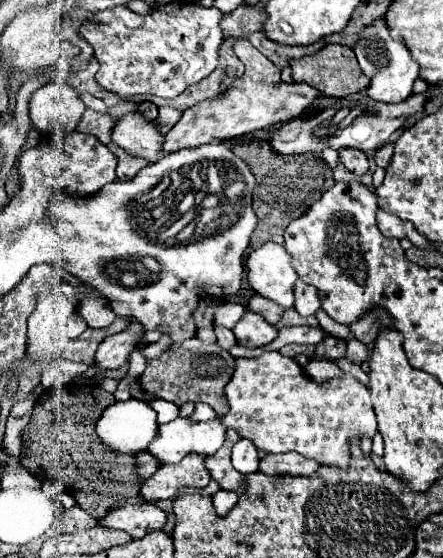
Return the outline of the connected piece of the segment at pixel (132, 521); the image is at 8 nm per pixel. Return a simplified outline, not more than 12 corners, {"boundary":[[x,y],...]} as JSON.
{"boundary":[[128,503],[96,519],[98,527],[140,539],[164,529],[166,513]]}

